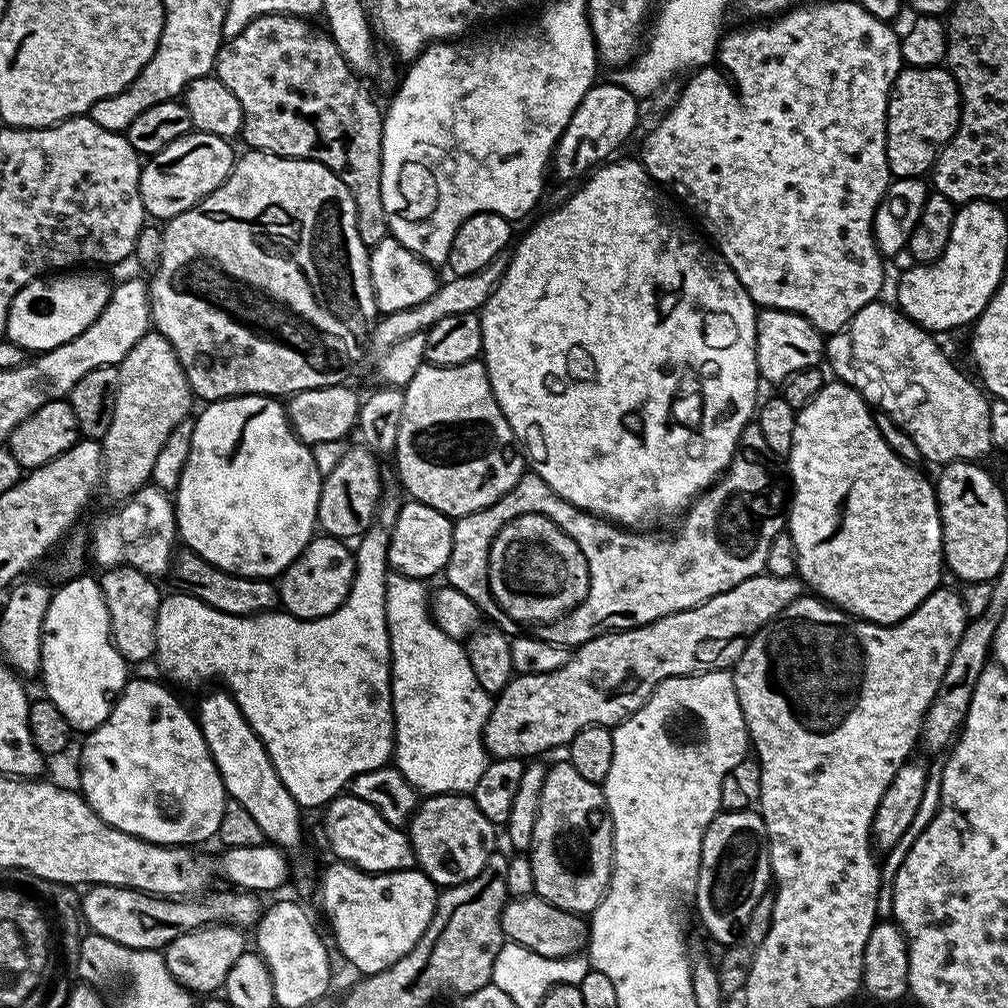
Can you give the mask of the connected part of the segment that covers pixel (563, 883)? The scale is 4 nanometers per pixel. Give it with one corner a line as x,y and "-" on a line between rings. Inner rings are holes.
567,762
551,765
544,779
536,825
531,830
534,847
530,852
535,895
550,901
567,912
591,914
602,902
612,877
612,818
608,815
605,789
594,782
586,782
578,770

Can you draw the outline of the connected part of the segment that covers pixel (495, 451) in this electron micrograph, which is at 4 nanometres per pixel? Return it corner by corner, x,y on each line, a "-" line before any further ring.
483,359
458,366
425,363
403,389
402,418
394,459
396,472
411,499
422,502
449,518
474,514
502,498
526,474
526,457
518,447
510,422
502,414
490,386

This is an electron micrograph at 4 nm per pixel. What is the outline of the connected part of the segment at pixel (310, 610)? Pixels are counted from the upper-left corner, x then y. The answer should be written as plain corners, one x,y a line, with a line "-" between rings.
317,535
290,562
290,566
278,577
278,600
283,611
300,620
317,620
334,614
346,602
356,577
356,558
353,549
345,541
334,536

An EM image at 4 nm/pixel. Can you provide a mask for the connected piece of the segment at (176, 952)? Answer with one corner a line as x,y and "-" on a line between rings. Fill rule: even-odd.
210,924
206,928
195,928
193,932
184,932
174,938
174,942
170,942
168,947
163,949
164,965
168,968
168,973
189,993
219,993
226,982
226,974
230,974
234,962
238,962
238,958
242,958
246,951
244,936
245,933
241,929
227,924

